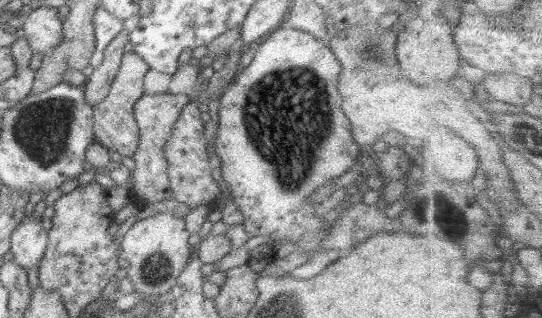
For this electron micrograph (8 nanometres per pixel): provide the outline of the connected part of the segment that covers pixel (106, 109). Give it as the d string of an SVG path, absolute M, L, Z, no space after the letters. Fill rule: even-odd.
M134 51L125 52L122 55L119 72L112 81L109 93L102 99L102 102L92 107L93 133L96 142L115 150L122 157L134 157L135 150L139 147L139 132L141 130L138 128L134 116L134 105L145 93L143 82L148 70L148 64L141 56L138 56Z

